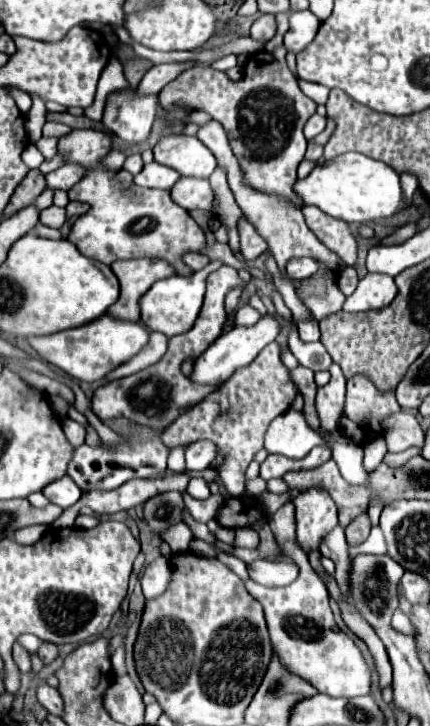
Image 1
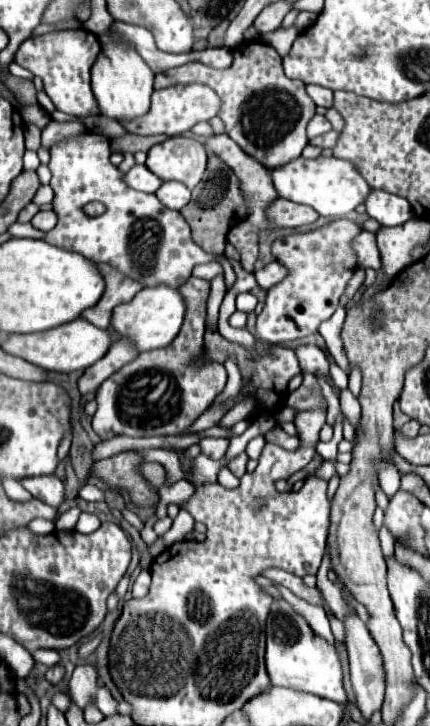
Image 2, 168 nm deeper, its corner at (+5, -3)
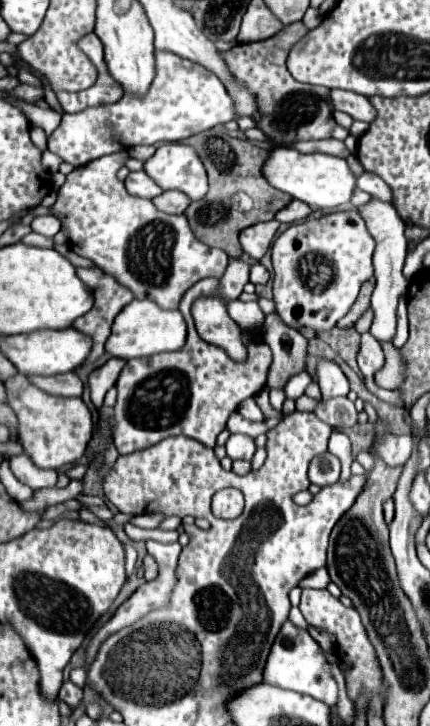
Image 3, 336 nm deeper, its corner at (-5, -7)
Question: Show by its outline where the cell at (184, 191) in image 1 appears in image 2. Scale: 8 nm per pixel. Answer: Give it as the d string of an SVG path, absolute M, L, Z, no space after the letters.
M170 181L170 183L162 183L162 187L156 191L156 197L168 209L176 209L178 211L190 201L192 193L190 193L190 189L186 185L180 185L178 181Z

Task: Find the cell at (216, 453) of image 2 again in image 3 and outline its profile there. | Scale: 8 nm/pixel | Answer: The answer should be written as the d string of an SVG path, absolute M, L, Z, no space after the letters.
M230 435L226 441L226 453L230 459L252 459L254 451L254 439L248 435Z

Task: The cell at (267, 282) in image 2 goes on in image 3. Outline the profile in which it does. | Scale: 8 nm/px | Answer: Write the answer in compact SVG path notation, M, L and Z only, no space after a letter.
M256 263L256 265L252 265L252 269L250 269L250 281L252 281L254 285L268 283L268 279L270 279L270 273L266 271L266 267L264 267L262 263Z

